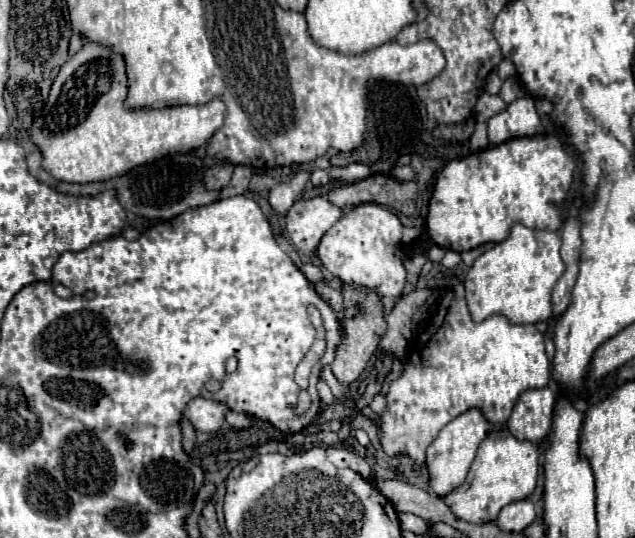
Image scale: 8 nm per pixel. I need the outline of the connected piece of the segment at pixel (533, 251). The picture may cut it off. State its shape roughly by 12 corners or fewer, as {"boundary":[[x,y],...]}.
{"boundary":[[516,224],[464,278],[474,322],[552,316],[560,238]]}

